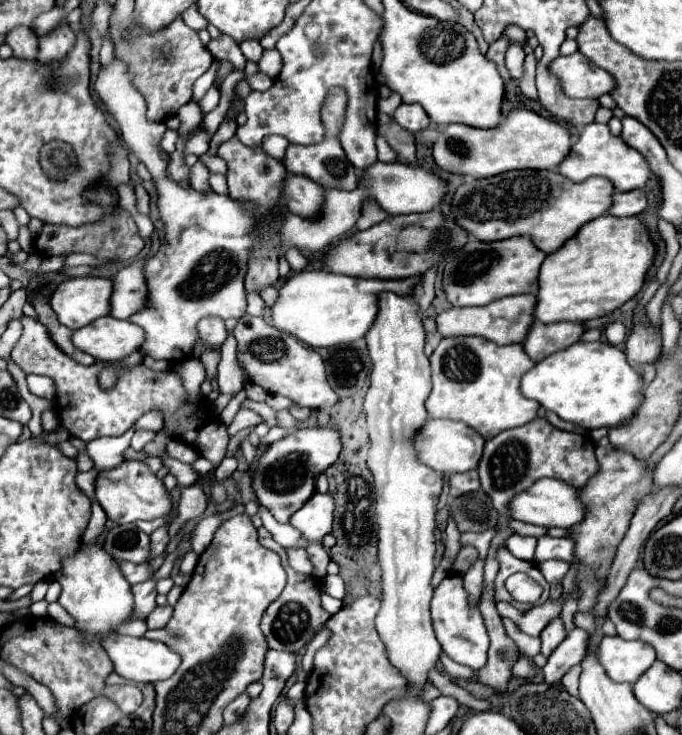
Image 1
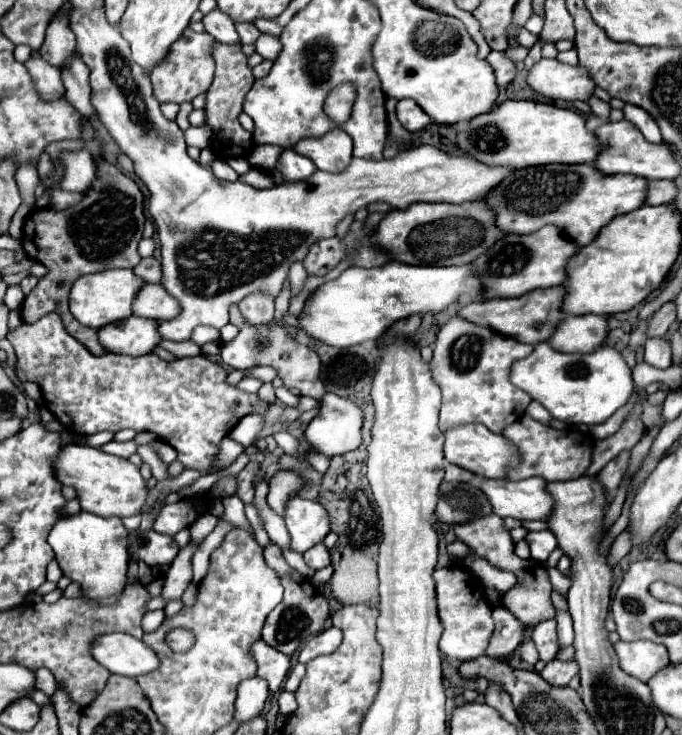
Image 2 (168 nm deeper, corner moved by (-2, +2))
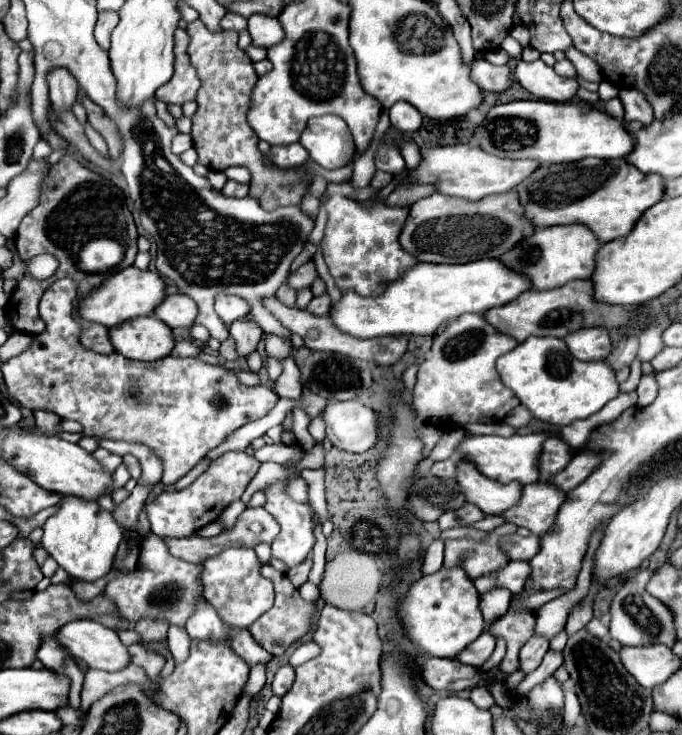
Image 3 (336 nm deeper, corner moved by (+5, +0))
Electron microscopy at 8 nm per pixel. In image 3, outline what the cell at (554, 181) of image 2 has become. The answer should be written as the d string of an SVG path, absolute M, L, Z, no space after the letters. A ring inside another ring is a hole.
M585 158L571 164L547 164L535 170L515 190L521 196L525 216L539 228L555 224L587 224L601 242L627 236L639 216L663 200L665 178L643 174L625 158Z

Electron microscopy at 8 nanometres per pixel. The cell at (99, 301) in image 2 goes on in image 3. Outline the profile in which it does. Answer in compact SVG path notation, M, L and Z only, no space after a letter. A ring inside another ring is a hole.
M135 266L125 268L115 272L113 276L109 276L103 286L99 286L97 290L93 290L91 294L87 294L81 302L81 318L91 320L91 322L99 322L105 324L107 328L113 328L117 324L123 324L125 320L137 318L137 316L151 316L155 312L155 308L165 300L167 292L167 282L157 274L157 272L149 272L149 270L139 270Z

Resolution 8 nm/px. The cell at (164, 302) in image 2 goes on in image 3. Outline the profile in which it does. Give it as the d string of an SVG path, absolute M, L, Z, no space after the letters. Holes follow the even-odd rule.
M183 294L167 296L153 316L163 320L171 328L191 328L197 316L197 304Z

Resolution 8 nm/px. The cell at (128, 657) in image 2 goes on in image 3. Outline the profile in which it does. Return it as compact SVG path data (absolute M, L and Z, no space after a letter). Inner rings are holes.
M95 620L67 622L57 630L55 638L73 658L83 660L89 668L117 672L131 662L117 632Z

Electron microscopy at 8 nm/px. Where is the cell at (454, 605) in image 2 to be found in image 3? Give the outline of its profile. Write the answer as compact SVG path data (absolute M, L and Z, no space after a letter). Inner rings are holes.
M459 566L441 568L439 572L413 582L395 612L405 636L423 652L437 658L457 656L485 630L485 620L479 610L479 594L467 572Z

